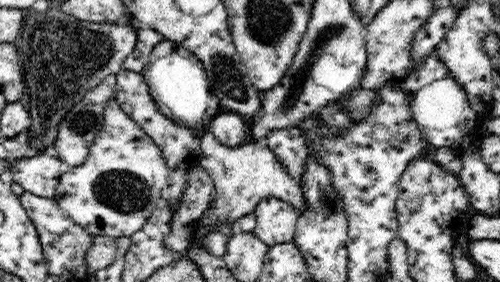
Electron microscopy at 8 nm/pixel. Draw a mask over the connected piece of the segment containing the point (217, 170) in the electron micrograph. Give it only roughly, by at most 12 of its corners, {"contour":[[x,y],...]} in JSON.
{"contour":[[209,131],[202,167],[214,197],[200,235],[237,226],[262,199],[300,212],[299,182],[263,142],[230,148]]}

